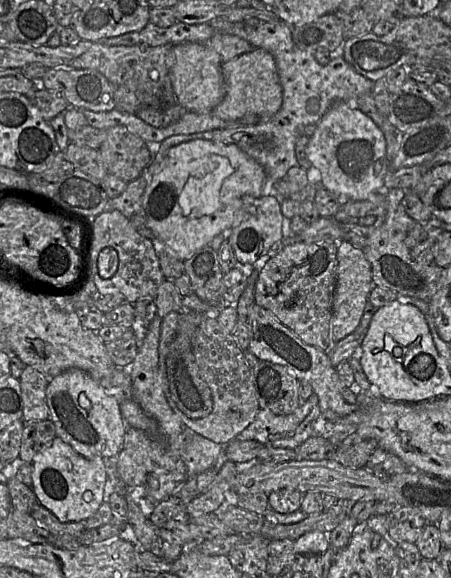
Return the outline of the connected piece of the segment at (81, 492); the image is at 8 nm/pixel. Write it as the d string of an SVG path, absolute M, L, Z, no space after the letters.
M59 437L42 448L32 461L32 490L38 503L60 522L79 522L97 512L103 502L107 472L103 457L85 458Z

